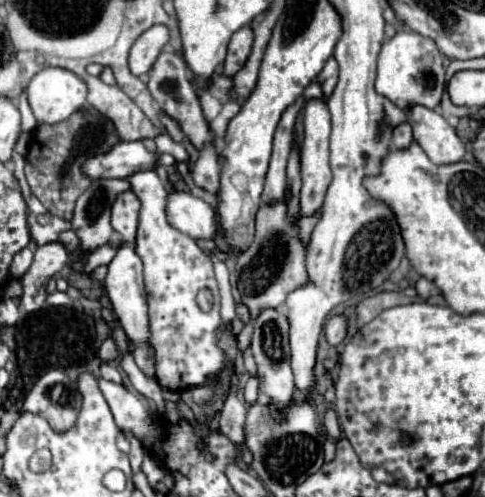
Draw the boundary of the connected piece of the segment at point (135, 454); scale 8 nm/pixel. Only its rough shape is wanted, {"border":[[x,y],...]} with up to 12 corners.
{"border":[[128,433],[128,439],[132,443],[130,449],[130,465],[132,473],[140,471],[144,449],[132,433]]}

